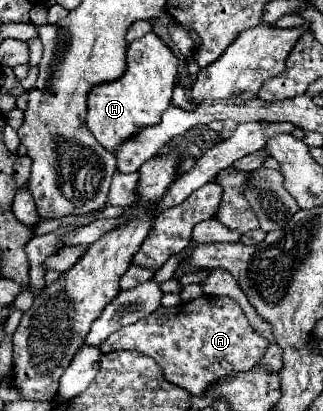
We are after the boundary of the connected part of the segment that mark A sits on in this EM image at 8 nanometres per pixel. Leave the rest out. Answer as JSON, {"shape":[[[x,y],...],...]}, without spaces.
{"shape":[[[199,297],[187,305],[159,307],[151,315],[139,319],[113,333],[101,347],[101,353],[129,349],[153,357],[169,383],[201,395],[209,383],[233,371],[247,371],[263,357],[267,339],[259,337],[249,325],[239,303],[231,297]]]}

